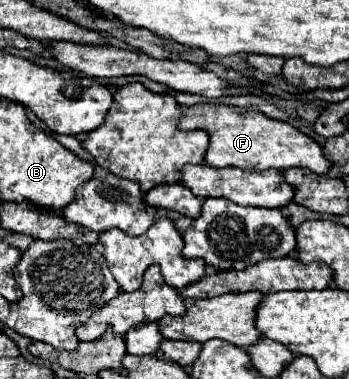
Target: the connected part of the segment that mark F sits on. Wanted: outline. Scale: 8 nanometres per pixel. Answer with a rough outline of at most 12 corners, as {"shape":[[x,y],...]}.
{"shape":[[183,108],[209,132],[205,164],[327,174],[311,136],[259,110]]}

